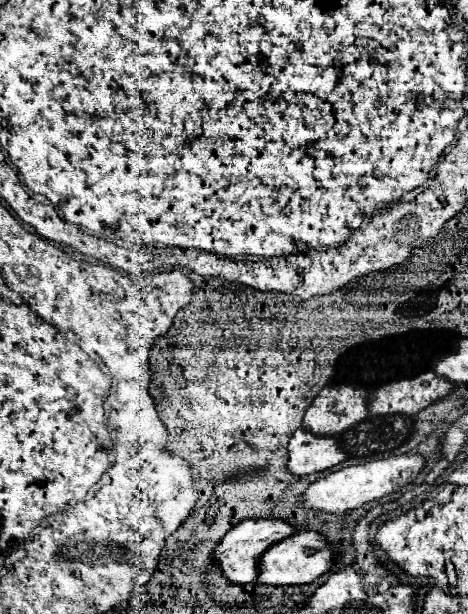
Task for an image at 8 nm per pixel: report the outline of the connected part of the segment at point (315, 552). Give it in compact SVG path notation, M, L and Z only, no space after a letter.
M296 532L282 542L276 542L276 546L268 548L264 556L260 556L258 564L258 576L254 584L270 584L270 586L282 586L282 584L306 584L314 582L320 574L328 572L332 566L334 554L328 548L326 540L318 532Z

